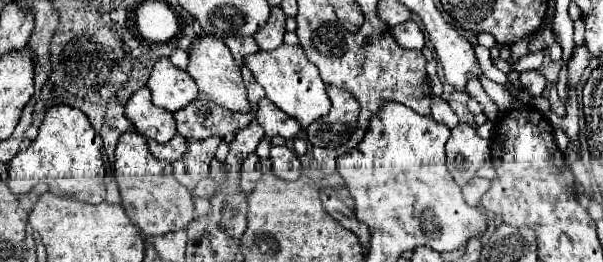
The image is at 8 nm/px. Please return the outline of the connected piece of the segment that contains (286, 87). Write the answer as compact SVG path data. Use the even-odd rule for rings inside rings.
M279 45L273 51L259 51L253 57L243 61L253 71L255 81L265 89L265 95L289 117L297 119L303 129L307 129L313 121L327 115L331 109L331 101L325 93L325 83L321 81L317 67L309 63L303 49L299 45Z

